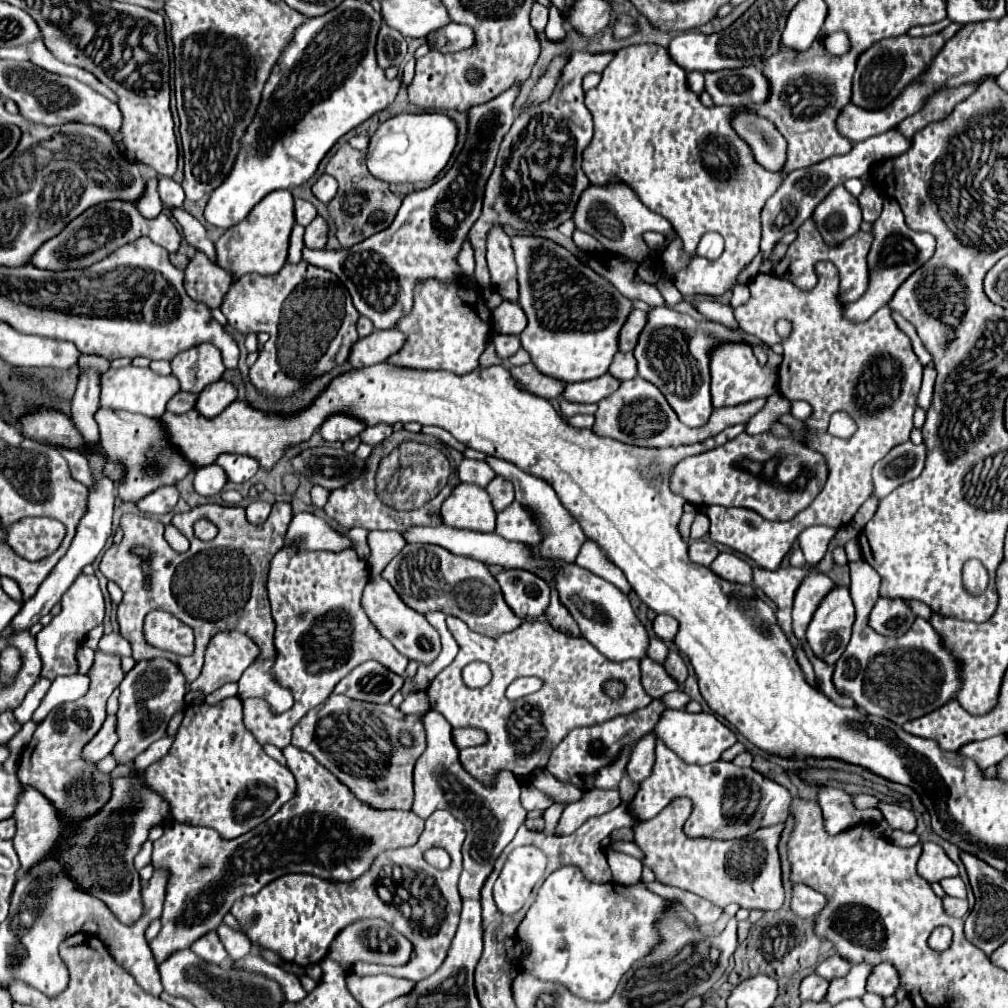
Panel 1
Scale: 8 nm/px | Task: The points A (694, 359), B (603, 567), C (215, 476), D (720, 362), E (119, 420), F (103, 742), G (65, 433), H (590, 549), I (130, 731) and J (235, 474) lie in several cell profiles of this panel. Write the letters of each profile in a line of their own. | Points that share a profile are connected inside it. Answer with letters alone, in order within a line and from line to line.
A
B H
C
D
E
F
G
I
J

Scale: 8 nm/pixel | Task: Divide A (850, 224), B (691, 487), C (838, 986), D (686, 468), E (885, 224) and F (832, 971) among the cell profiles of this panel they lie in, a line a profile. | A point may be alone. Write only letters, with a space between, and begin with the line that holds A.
A
B D
C
E
F

